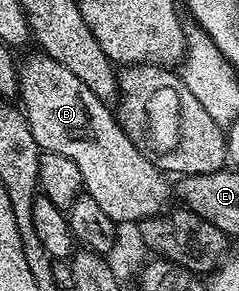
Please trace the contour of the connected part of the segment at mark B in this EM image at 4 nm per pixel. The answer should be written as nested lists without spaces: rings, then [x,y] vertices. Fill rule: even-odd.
[[[34,52],[27,59],[22,59],[19,66],[19,92],[18,97],[23,98],[21,109],[29,120],[29,128],[33,132],[33,140],[37,140],[40,151],[52,150],[61,156],[66,156],[77,164],[81,171],[81,180],[86,194],[93,196],[97,204],[117,224],[132,222],[138,224],[149,217],[159,215],[168,209],[167,201],[173,198],[173,186],[168,175],[158,170],[150,160],[125,136],[125,132],[119,126],[119,120],[115,117],[112,107],[103,102],[69,68],[57,64],[48,54]]]

